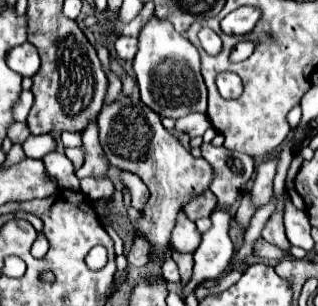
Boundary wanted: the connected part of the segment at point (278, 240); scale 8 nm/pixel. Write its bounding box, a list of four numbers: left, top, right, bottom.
[261,211,289,249]

